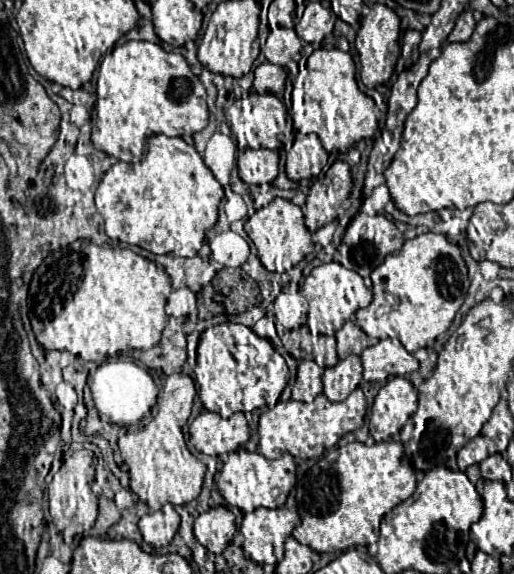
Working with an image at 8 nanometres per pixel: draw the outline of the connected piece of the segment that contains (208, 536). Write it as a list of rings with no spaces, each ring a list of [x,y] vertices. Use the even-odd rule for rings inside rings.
[[[214,507],[194,521],[196,539],[212,553],[222,553],[236,533],[234,513],[226,507]]]

